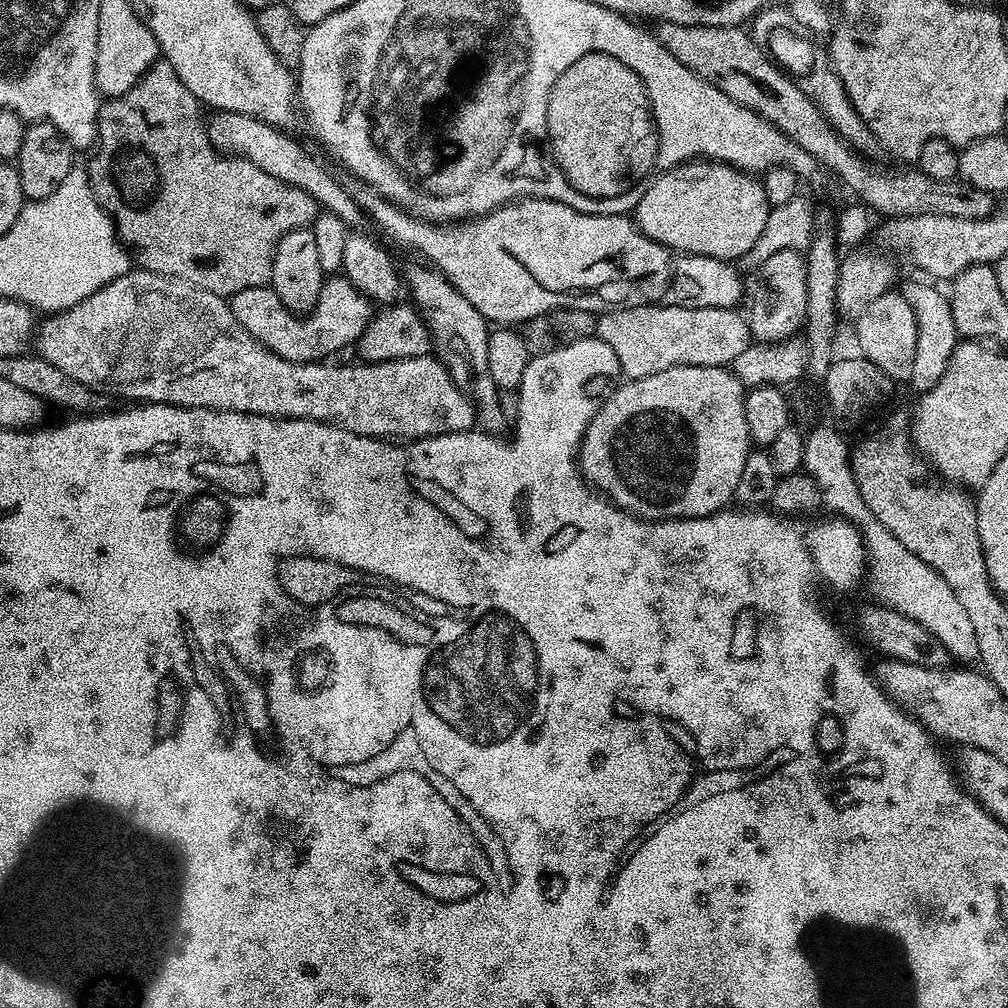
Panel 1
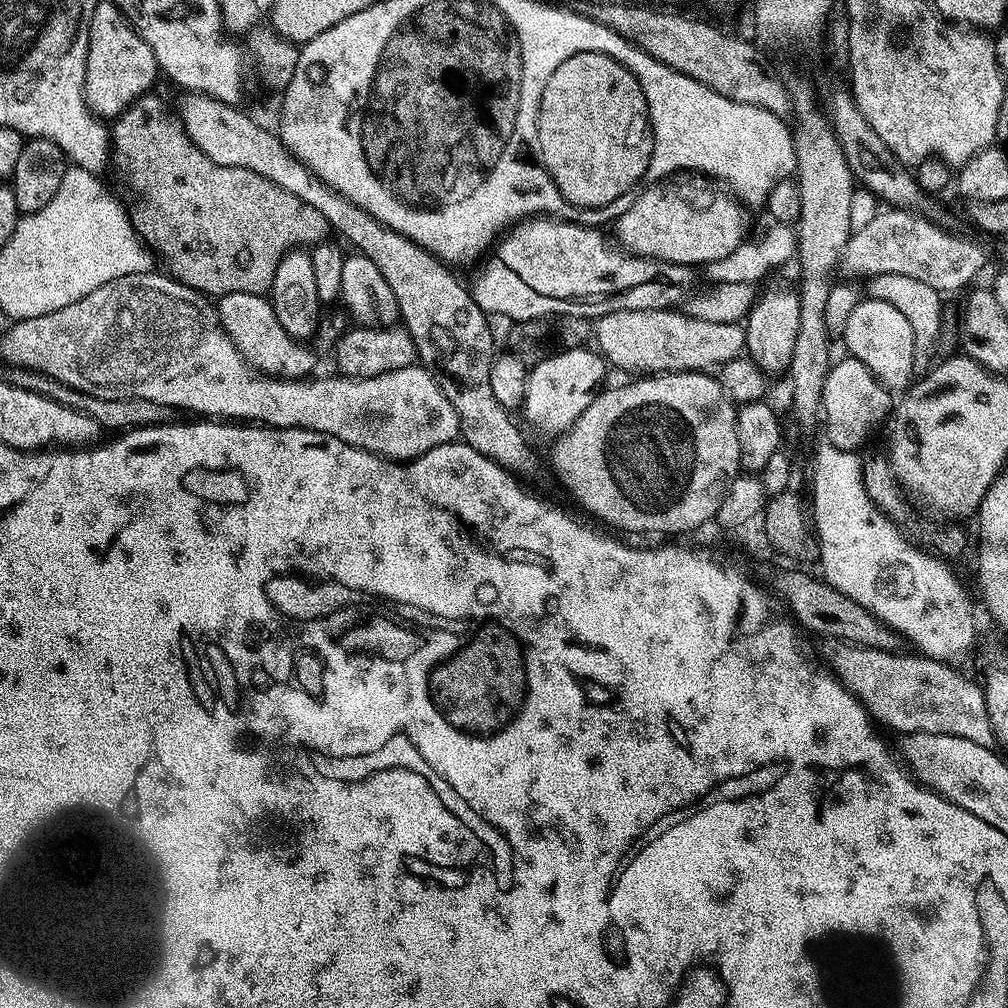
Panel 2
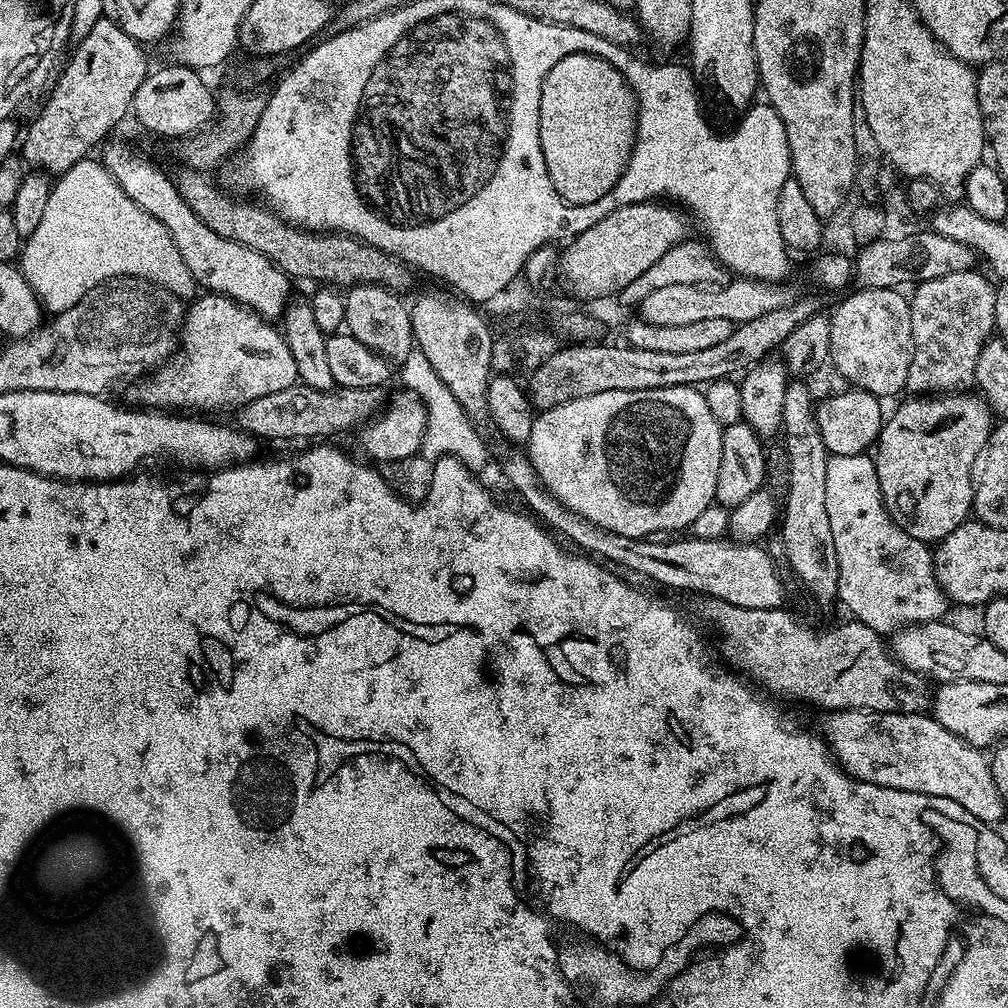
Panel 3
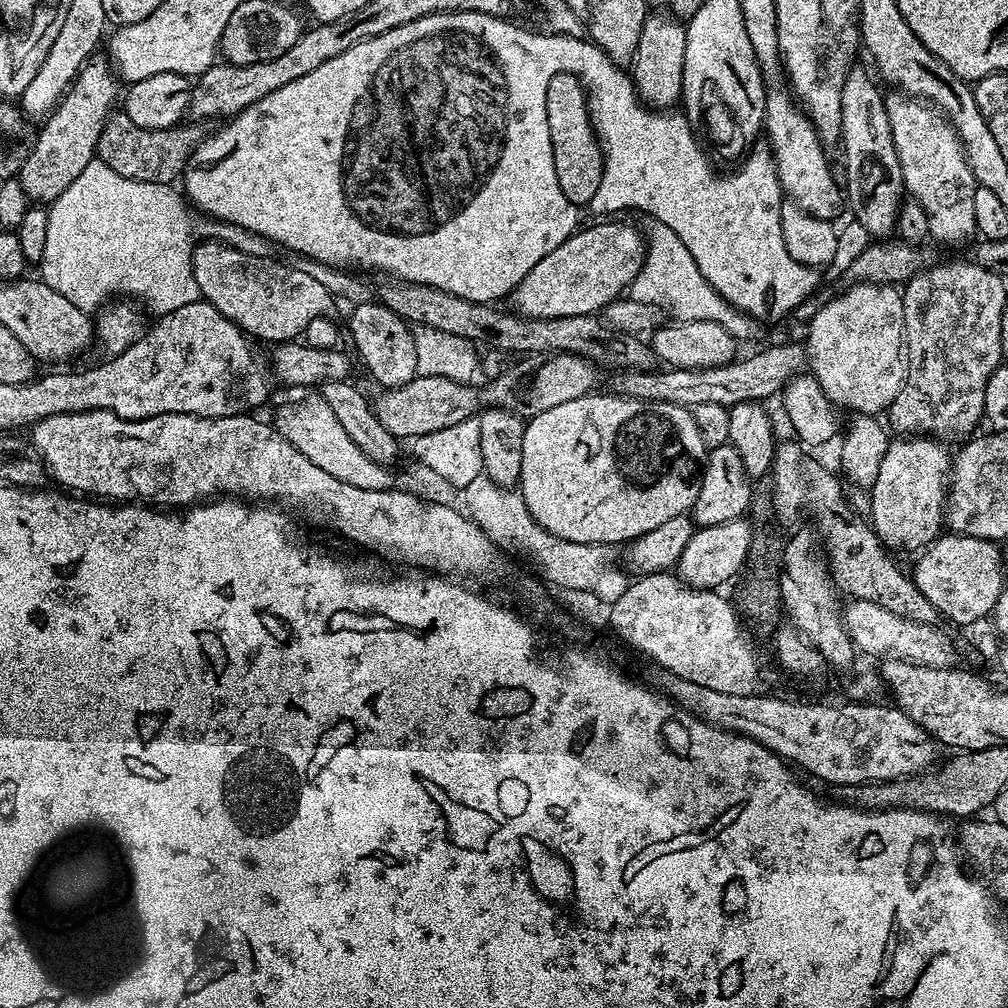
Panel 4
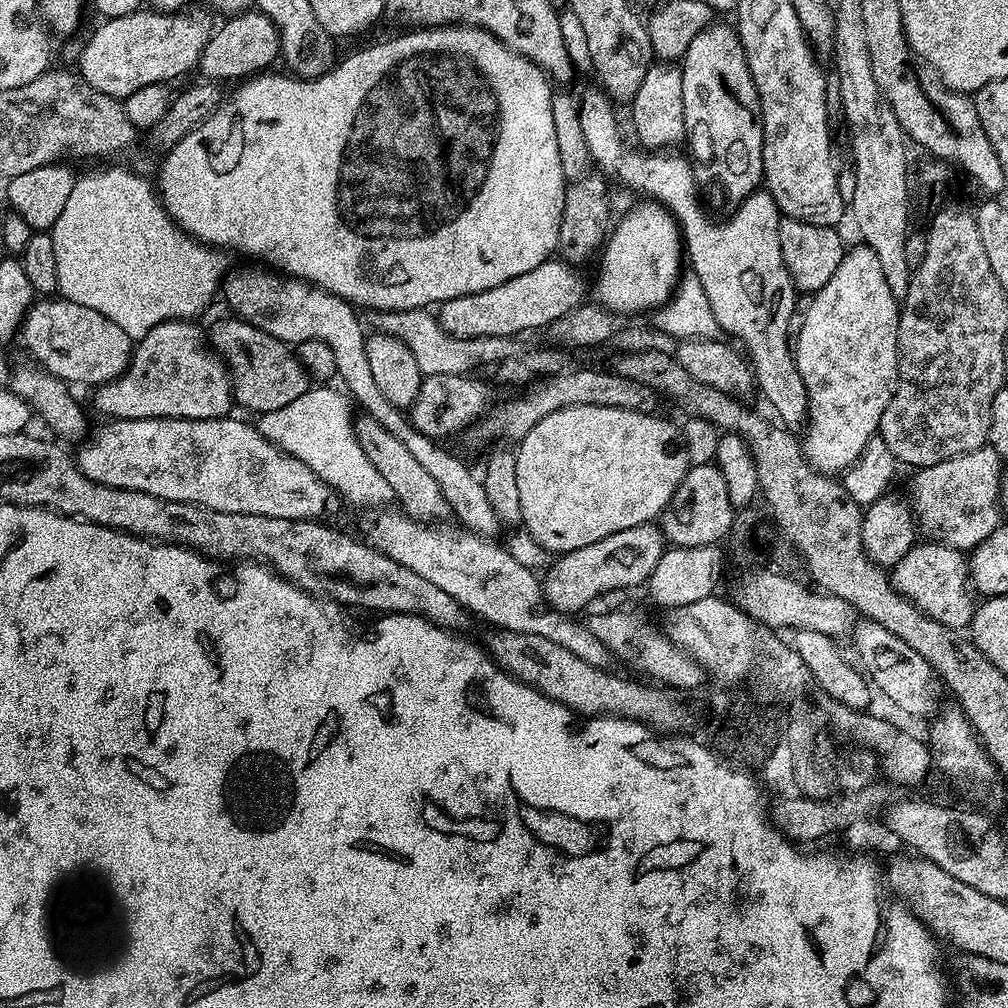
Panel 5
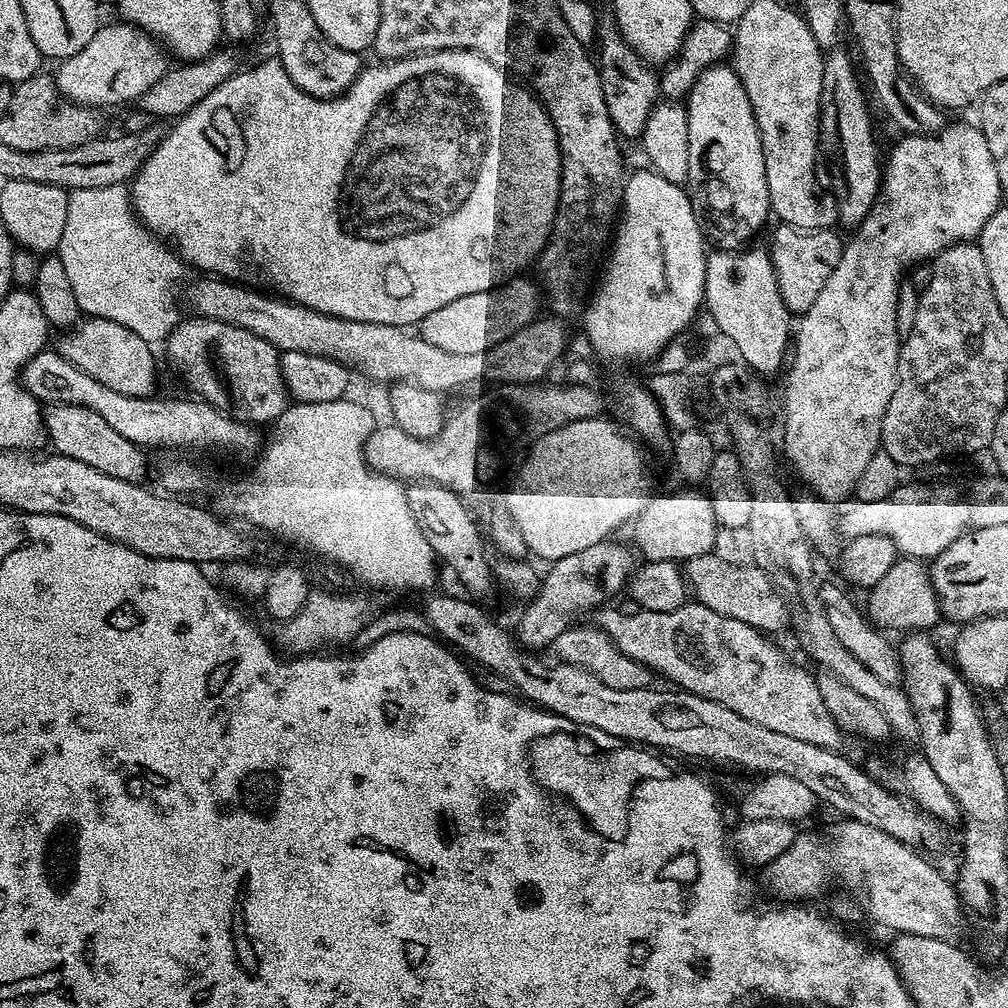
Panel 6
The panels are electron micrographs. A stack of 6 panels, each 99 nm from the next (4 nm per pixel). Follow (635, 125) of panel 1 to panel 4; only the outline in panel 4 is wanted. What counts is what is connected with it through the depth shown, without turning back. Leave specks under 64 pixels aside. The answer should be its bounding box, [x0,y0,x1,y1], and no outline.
[544,72,606,206]

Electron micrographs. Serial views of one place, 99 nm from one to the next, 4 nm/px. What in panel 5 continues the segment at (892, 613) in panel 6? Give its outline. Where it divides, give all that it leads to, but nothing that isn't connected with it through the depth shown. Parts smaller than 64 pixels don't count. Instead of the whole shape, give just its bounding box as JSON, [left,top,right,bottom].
[891,542,974,630]

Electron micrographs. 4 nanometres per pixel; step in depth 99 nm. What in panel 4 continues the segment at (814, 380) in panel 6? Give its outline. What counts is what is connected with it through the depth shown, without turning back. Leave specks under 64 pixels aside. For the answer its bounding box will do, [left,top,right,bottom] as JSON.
[806,284,906,416]

